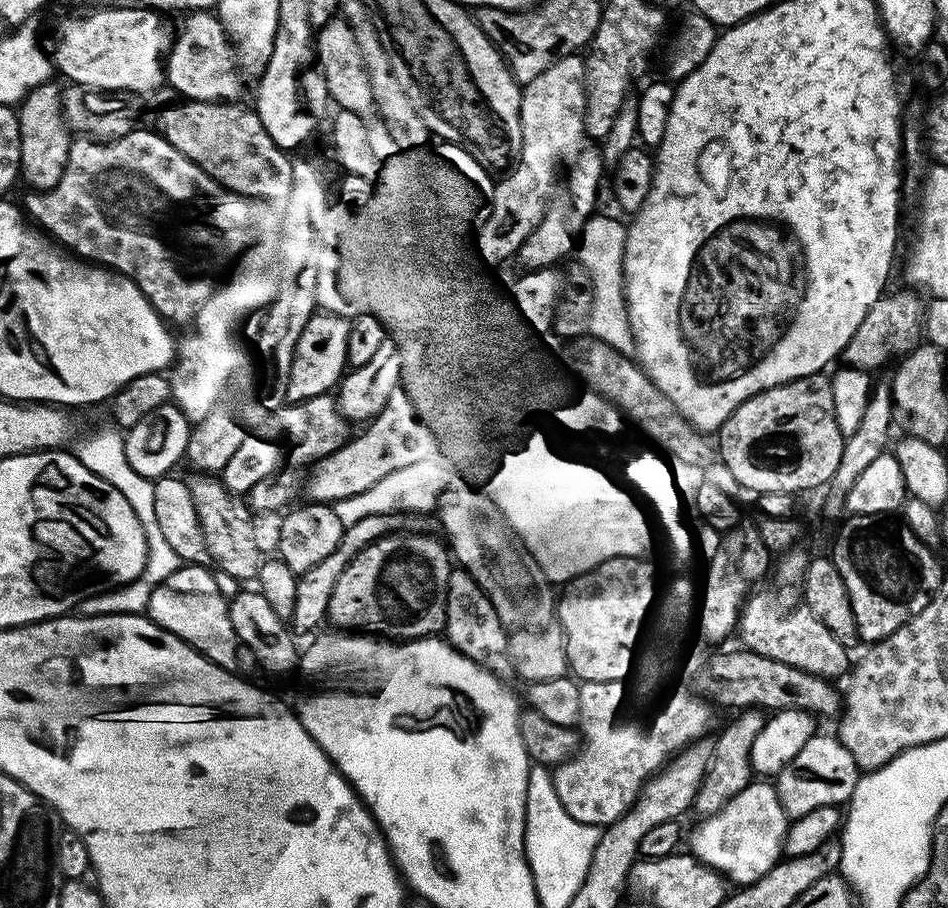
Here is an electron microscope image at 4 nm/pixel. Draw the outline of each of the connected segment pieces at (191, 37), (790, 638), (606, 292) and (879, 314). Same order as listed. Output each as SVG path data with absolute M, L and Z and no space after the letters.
M197 10L189 13L185 20L180 34L180 44L186 51L169 53L166 62L166 82L178 93L184 95L188 100L206 100L214 102L230 98L234 92L234 82L225 70L234 60L234 54L230 52L228 38L220 20L211 13L204 10Z
M756 596L747 601L742 608L742 623L738 628L739 642L746 650L764 657L802 669L822 679L835 680L845 677L852 666L852 660L846 656L848 648L829 631L819 619L808 616L800 617L788 612L776 618L776 612L763 600Z
M591 216L584 221L582 239L578 244L580 260L588 267L592 275L594 292L596 294L596 308L600 312L602 322L608 330L611 341L625 335L626 305L624 303L624 238L625 225L619 224L612 216Z
M892 292L876 300L866 317L859 323L857 330L847 342L841 352L841 361L848 366L861 370L873 370L883 360L888 360L891 356L903 358L917 347L918 325L922 320L922 303L912 292Z

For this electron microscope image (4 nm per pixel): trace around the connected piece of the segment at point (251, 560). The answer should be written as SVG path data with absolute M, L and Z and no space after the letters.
M198 476L202 478L196 479L189 483L190 492L194 500L199 518L199 524L203 533L205 548L211 556L213 565L221 572L229 575L239 582L245 582L252 579L259 573L262 563L262 555L256 542L256 534L251 522L238 510L233 502L235 500L223 483L214 476Z

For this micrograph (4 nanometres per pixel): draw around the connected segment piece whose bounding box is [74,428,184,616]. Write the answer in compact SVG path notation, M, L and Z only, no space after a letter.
M115 429L102 430L96 434L86 437L75 449L74 454L79 461L94 473L106 481L112 488L116 488L126 498L127 504L135 512L140 524L143 526L144 533L147 538L147 560L146 566L143 568L143 574L137 580L131 583L121 585L119 588L109 589L105 593L97 593L95 596L89 596L76 605L75 613L80 616L96 616L96 615L137 615L143 613L147 607L150 594L154 588L161 584L170 576L170 574L183 567L183 561L178 554L170 548L166 540L158 528L156 523L156 514L154 514L153 502L153 481L138 475L127 464L124 454L124 441L121 433Z

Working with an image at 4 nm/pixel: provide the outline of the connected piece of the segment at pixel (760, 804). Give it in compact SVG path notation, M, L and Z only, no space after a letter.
M751 782L742 791L730 798L716 813L705 815L701 824L692 832L691 855L695 856L705 869L721 872L733 880L733 885L743 886L753 884L766 870L770 870L781 859L784 846L784 836L790 827L789 817L784 814L784 807L776 796L775 787L771 783L757 784Z

